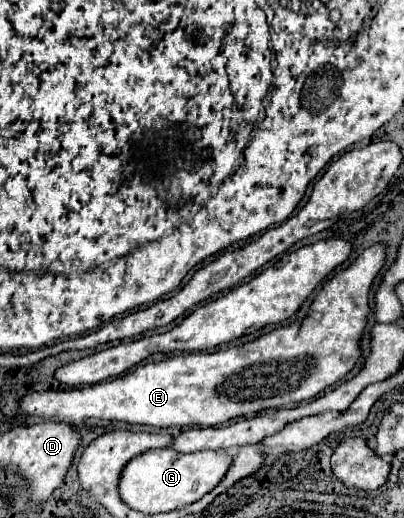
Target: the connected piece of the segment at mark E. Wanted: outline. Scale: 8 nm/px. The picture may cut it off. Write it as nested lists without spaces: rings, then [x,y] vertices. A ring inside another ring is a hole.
[[[373,244],[359,254],[359,258],[345,270],[337,272],[317,294],[311,304],[309,314],[301,324],[279,326],[273,332],[241,344],[231,346],[227,350],[205,352],[205,354],[189,354],[167,358],[163,362],[145,364],[137,370],[125,374],[123,378],[105,380],[93,386],[85,386],[81,390],[67,392],[29,392],[21,398],[19,406],[37,418],[55,418],[63,422],[81,424],[89,418],[103,420],[123,420],[129,424],[149,424],[149,426],[221,426],[233,418],[253,416],[267,408],[283,408],[289,404],[297,404],[303,400],[311,400],[335,382],[339,382],[359,360],[361,356],[361,336],[367,326],[369,316],[369,290],[385,264],[385,244]]]

